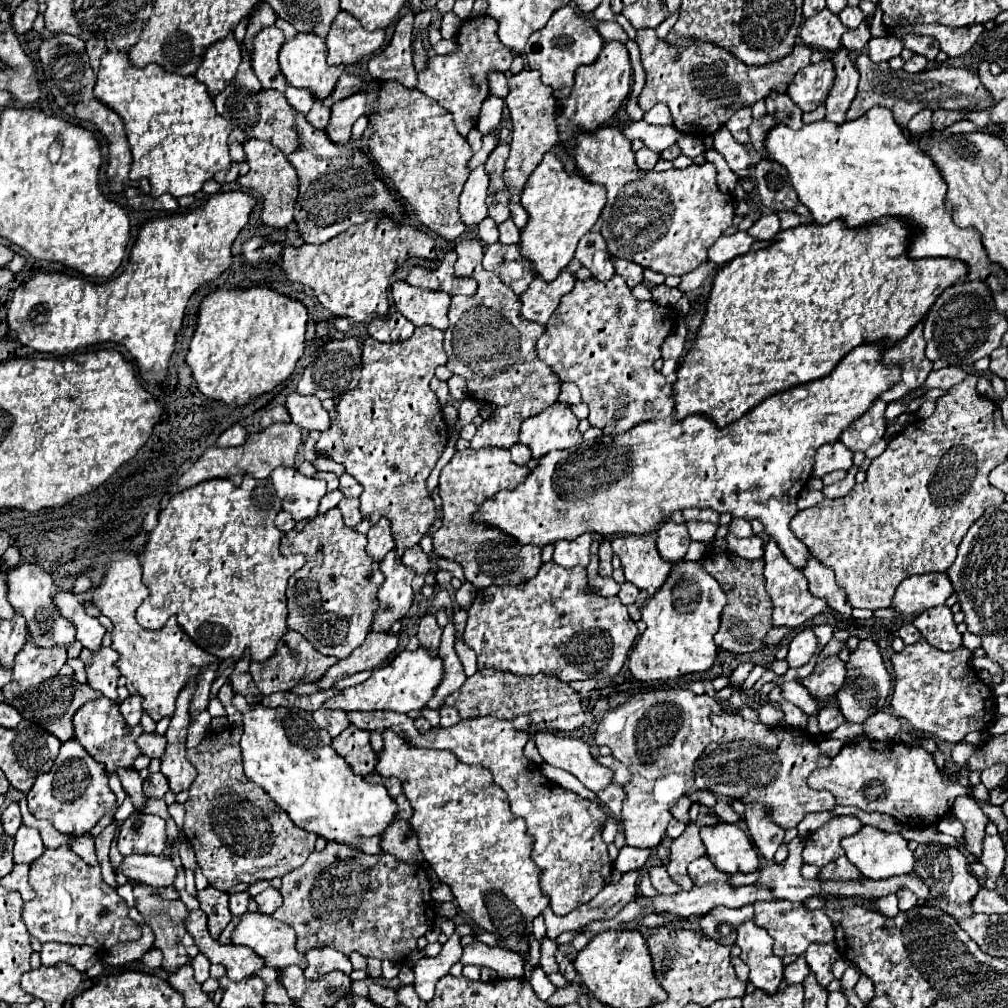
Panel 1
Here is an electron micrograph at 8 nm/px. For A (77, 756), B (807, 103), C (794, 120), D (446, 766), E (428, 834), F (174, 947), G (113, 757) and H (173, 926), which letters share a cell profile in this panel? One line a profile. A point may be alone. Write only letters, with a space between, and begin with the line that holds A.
A
B
C
D E
F H
G

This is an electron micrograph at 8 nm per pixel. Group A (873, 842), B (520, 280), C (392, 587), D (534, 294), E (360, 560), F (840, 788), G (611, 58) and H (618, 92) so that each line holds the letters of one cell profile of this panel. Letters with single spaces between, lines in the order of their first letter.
A
B
C
D
E
F
G H

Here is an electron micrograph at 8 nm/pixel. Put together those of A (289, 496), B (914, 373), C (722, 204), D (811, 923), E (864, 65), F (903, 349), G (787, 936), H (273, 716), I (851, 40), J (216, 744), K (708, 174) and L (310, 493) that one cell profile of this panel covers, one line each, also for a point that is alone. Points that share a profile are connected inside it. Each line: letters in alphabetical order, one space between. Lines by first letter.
A L
B F
C K
D G
E
H
I
J

